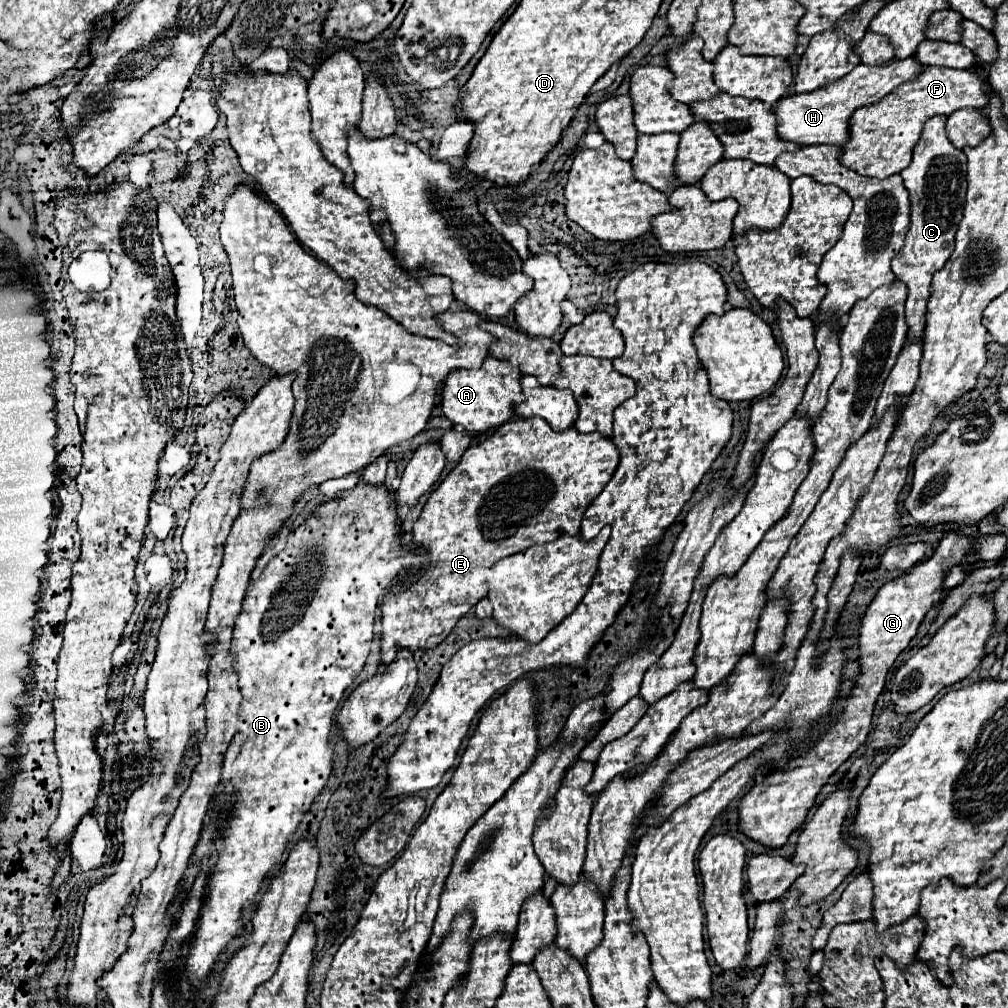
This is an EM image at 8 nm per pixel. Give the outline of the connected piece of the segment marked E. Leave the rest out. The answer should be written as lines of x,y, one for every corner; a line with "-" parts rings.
517,417
515,421
509,421
507,425
501,425
501,429
497,429
497,433
489,435
483,443
479,445
471,445
461,461
449,471
449,475
441,481
441,485
429,495
423,511
421,511
421,517
415,521
413,525
413,543
417,547
421,547
427,555
429,555
429,565
423,569
421,577
417,581
411,581
411,583
397,583
395,587
391,587
387,591
387,595
383,597
383,641
381,641
381,663
391,663
395,659
395,653
403,647
409,647
411,651
415,649
431,649
431,647
437,647
449,633
451,629
455,627
457,619
463,617
479,599
483,599
487,595
487,573
489,567
493,567
499,559
503,557
509,557
509,555
515,555
515,553
521,553
533,545
539,545
539,543
549,543
549,541
555,541
557,537
561,535
579,535
581,531
581,519
583,519
583,513
587,509
587,505
603,491
603,487
609,483
609,479
613,477
615,469
619,465
619,451
617,447
613,445
611,439
599,435
599,433
579,433
575,427
569,427
561,433
553,431
541,417
529,417
529,419
521,419

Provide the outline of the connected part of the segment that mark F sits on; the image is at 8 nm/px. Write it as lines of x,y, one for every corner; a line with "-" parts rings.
925,67
915,81
899,85
879,103
861,107
857,109
857,113
853,113
849,121
851,139
843,147
841,163
857,171
859,175
877,179
901,173
911,163
913,147
921,139
921,129
927,119
935,115
949,117
951,113
965,107
983,109
983,105
987,105
989,99
991,91
987,89
987,79
983,79
975,71

